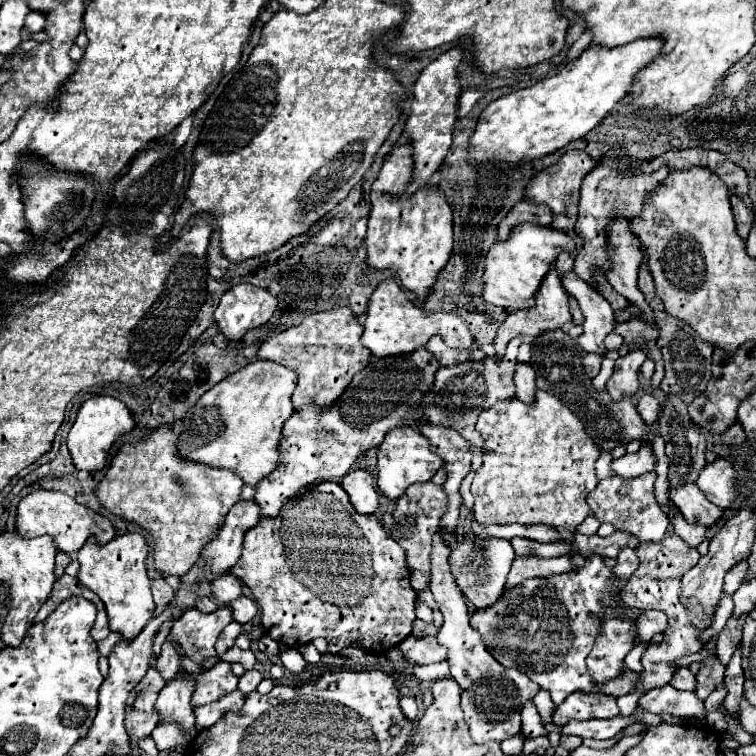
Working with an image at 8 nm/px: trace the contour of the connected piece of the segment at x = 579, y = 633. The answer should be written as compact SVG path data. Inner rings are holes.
M588 554L584 566L572 572L528 578L506 590L492 606L474 610L470 624L480 632L486 648L492 648L492 656L502 666L526 672L532 682L552 694L554 704L562 704L576 690L592 692L600 686L592 682L584 658L590 654L592 644L596 642L594 638L600 632L600 610L610 606L618 616L624 614L618 606L616 582L618 578L606 568L602 556ZM558 586L560 596L556 596Z

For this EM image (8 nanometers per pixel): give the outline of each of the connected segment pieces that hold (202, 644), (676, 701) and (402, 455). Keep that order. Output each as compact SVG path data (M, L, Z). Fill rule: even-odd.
M220 606L210 614L192 608L174 622L170 634L184 648L184 654L204 670L204 660L218 658L214 644L224 626L230 622L232 610L228 606Z
M670 684L662 686L658 690L650 690L648 694L644 694L640 698L638 704L652 714L670 712L670 714L682 716L682 718L694 718L696 716L698 720L704 720L708 714L704 702L700 698L696 698L694 692L682 692Z
M400 426L390 430L384 436L384 442L378 446L378 488L384 496L398 500L410 484L428 482L438 468L442 468L444 460L430 450L428 438L424 438L412 426Z

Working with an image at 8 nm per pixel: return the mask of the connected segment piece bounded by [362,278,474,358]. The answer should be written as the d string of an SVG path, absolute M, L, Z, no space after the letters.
M392 278L376 286L368 302L364 334L362 334L362 344L374 356L384 358L384 356L394 356L394 354L408 354L420 346L426 346L426 342L434 334L440 334L444 342L452 348L468 350L474 342L468 324L456 312L430 312L430 310L418 308L414 302L406 298L406 290L400 288L400 284L396 284Z

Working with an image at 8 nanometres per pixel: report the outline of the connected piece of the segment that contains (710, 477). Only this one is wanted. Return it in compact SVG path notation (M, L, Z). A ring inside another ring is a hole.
M718 458L712 464L706 464L700 472L696 486L704 496L720 508L728 508L734 500L734 468L728 460Z

